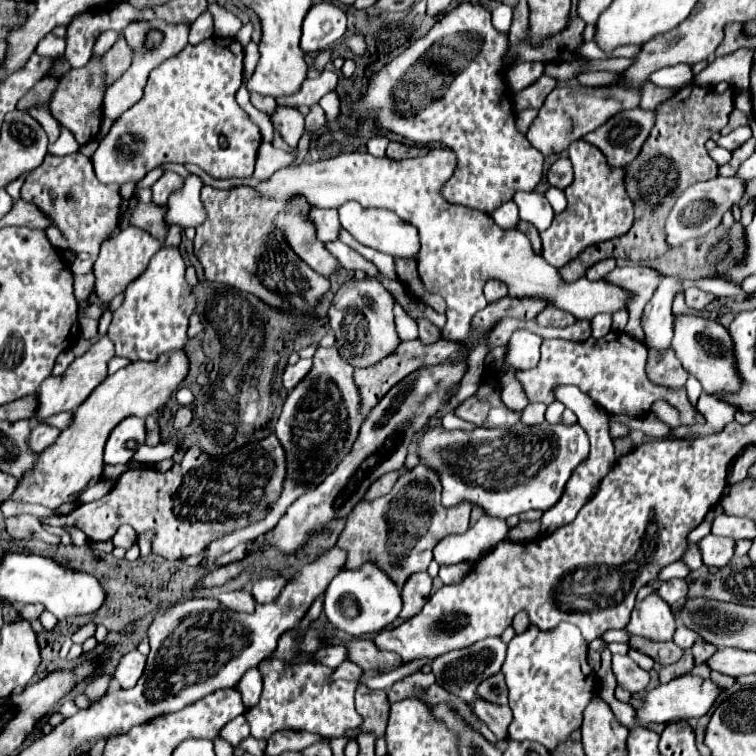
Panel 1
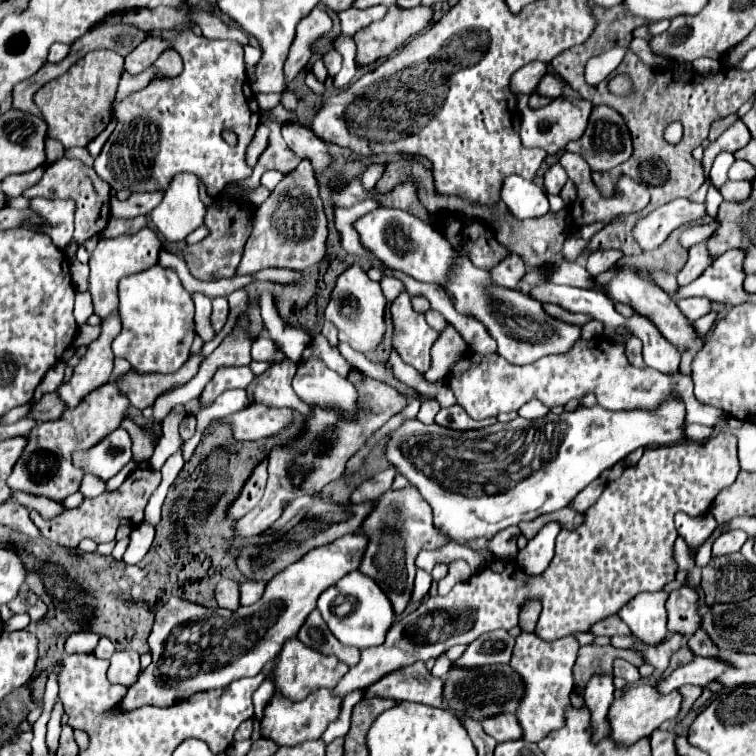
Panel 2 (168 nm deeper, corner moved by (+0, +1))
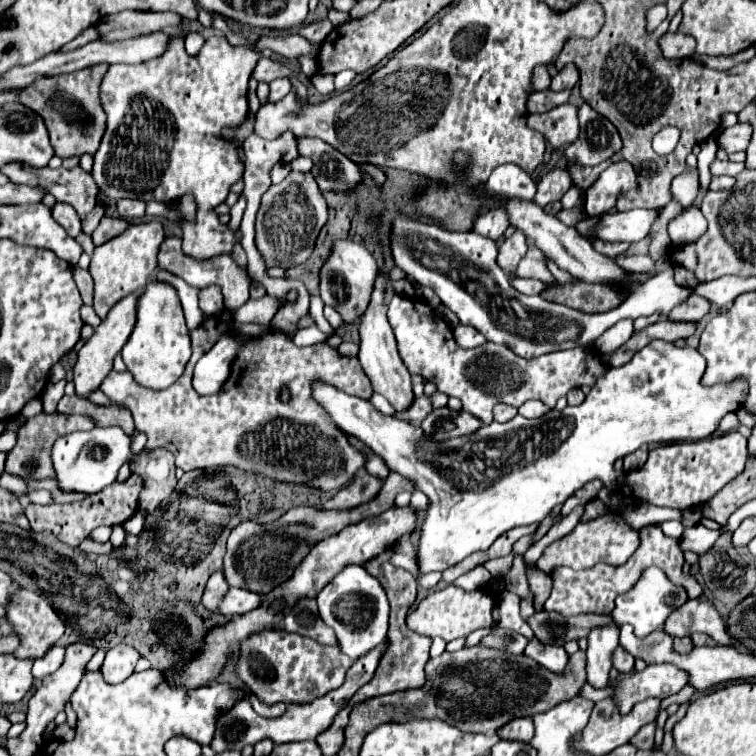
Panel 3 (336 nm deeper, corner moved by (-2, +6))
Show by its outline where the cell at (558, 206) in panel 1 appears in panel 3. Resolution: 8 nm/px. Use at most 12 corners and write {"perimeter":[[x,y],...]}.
{"perimeter":[[571,187],[562,197],[563,208],[583,204],[583,192]]}

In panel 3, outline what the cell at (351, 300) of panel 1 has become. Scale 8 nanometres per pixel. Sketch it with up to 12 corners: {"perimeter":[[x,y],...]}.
{"perimeter":[[334,241],[320,297],[346,323],[368,309],[378,265],[362,245]]}

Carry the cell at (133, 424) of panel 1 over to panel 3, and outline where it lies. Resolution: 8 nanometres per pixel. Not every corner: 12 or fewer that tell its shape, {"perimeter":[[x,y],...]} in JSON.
{"perimeter":[[118,427],[54,443],[64,491],[98,493],[130,461]]}

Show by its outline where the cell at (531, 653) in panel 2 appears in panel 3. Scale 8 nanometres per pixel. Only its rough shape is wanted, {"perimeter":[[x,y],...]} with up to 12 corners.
{"perimeter":[[536,637],[524,655],[552,673],[562,673],[570,663],[564,647],[546,645]]}

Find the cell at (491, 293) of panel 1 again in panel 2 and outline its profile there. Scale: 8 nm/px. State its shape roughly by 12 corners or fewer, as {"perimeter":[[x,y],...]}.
{"perimeter":[[510,254],[490,270],[496,284],[516,288],[526,274],[518,254]]}

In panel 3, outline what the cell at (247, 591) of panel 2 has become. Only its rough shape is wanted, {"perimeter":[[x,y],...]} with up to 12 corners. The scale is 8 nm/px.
{"perimeter":[[232,587],[220,613],[232,617],[260,603],[258,593]]}

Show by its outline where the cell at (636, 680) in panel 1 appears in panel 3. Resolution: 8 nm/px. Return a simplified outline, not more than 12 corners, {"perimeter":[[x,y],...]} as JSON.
{"perimeter":[[622,647],[612,663],[622,675],[634,671],[634,657]]}

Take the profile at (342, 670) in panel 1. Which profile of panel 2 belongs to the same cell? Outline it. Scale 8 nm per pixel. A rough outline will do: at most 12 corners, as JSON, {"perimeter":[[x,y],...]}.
{"perimeter":[[298,638],[284,642],[268,674],[300,702],[332,690],[348,666]]}

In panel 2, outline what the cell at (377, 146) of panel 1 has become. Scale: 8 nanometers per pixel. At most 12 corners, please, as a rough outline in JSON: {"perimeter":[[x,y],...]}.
{"perimeter":[[370,164],[362,174],[362,183],[371,190],[381,178],[385,166]]}

